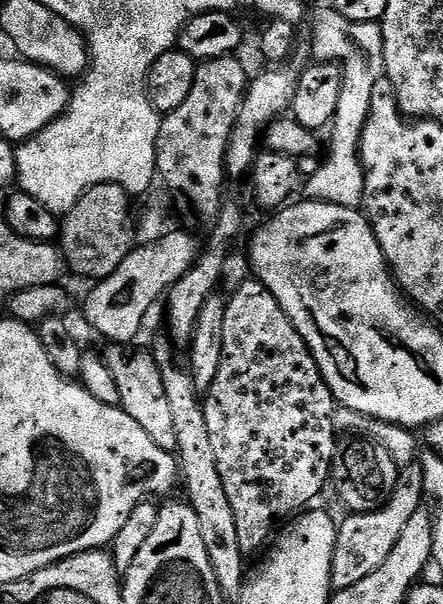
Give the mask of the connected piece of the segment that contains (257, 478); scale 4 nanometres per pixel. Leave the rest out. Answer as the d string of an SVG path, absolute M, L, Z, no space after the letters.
M249 278L227 297L227 301L226 322L222 322L222 362L218 365L218 375L214 377L214 382L208 388L202 403L207 429L210 432L210 446L214 450L215 460L218 461L218 474L222 474L222 486L226 486L230 506L234 509L234 523L236 523L238 529L238 546L244 551L245 557L252 558L252 555L260 547L263 549L273 539L274 533L285 521L305 511L309 506L315 505L312 503L319 498L320 491L324 487L326 489L329 487L332 459L336 453L338 443L338 431L335 426L335 414L338 405L330 386L326 386L326 382L306 346L302 334L298 334L298 330L294 330L290 318L286 318L282 306L276 301L274 294L270 294L270 290L266 285L261 284L255 278Z

